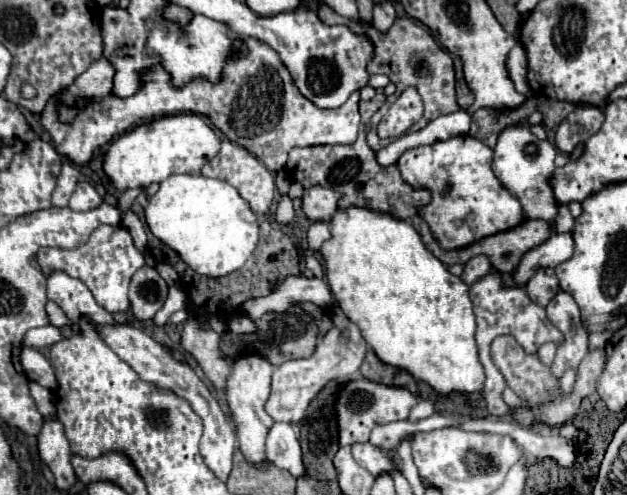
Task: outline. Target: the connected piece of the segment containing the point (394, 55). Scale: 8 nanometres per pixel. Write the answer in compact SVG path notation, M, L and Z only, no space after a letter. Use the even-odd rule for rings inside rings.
M402 17L402 19L394 21L394 25L390 27L388 33L384 33L384 35L378 31L372 33L372 43L374 43L374 57L370 61L368 73L370 75L384 73L396 85L396 93L390 95L382 107L390 107L408 85L414 85L424 99L426 113L416 125L410 127L410 131L418 131L418 129L426 127L426 123L430 123L432 119L460 109L456 103L456 89L454 89L456 79L454 79L452 57L448 55L448 51L444 51L442 47L436 45L432 35L424 27L416 25L410 17Z

